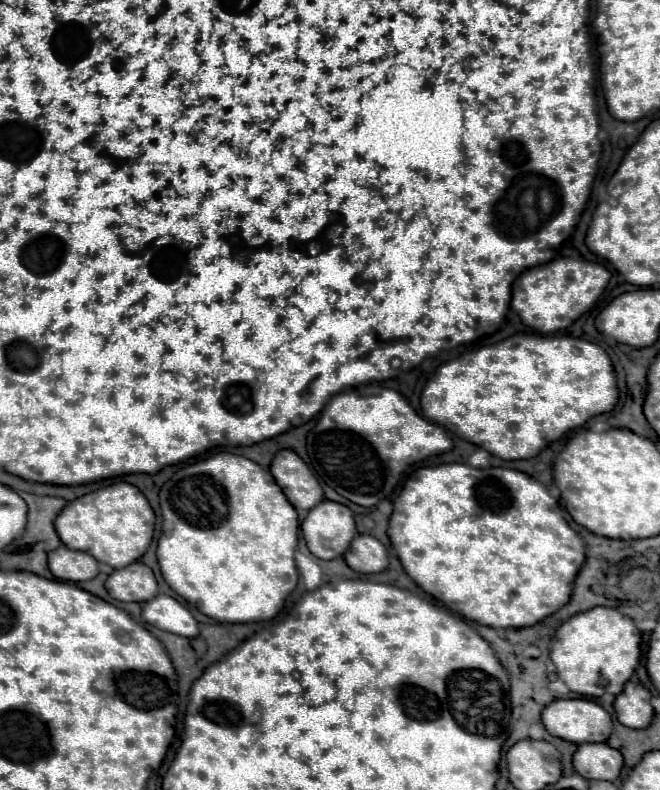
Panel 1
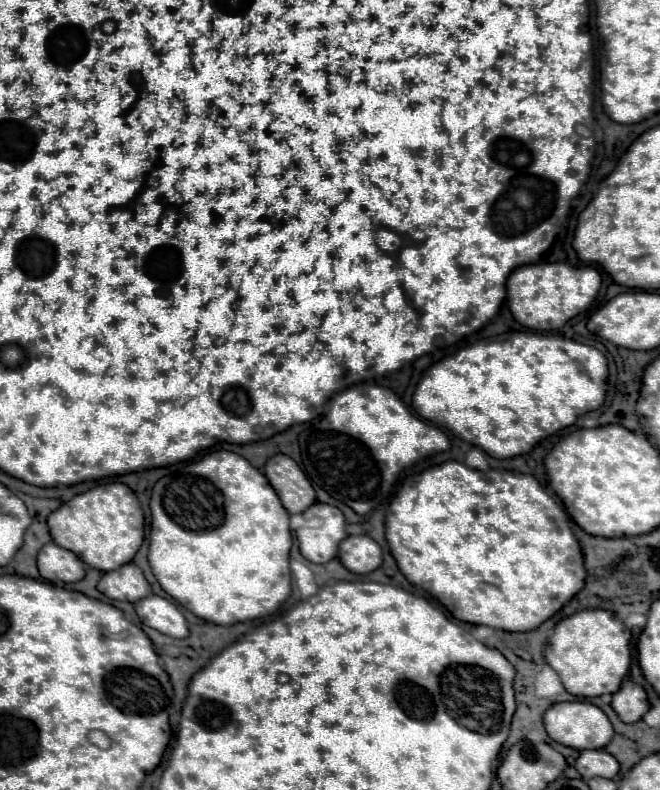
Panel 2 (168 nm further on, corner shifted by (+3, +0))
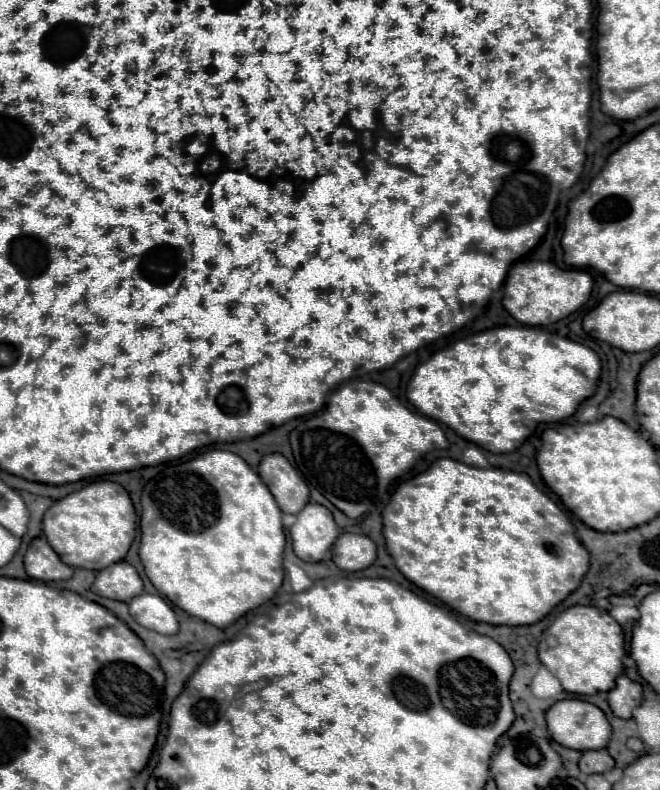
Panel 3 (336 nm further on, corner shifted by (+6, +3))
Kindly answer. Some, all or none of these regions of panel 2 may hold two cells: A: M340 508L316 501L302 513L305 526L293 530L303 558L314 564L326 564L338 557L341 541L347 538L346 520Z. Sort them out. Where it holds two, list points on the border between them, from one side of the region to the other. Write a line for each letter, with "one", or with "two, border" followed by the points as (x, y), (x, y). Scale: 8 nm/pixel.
A: one

